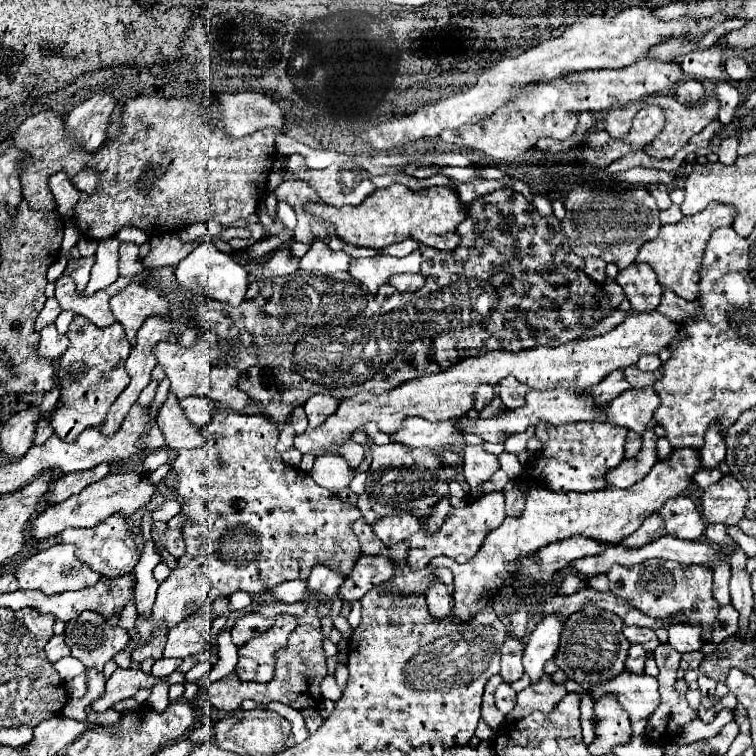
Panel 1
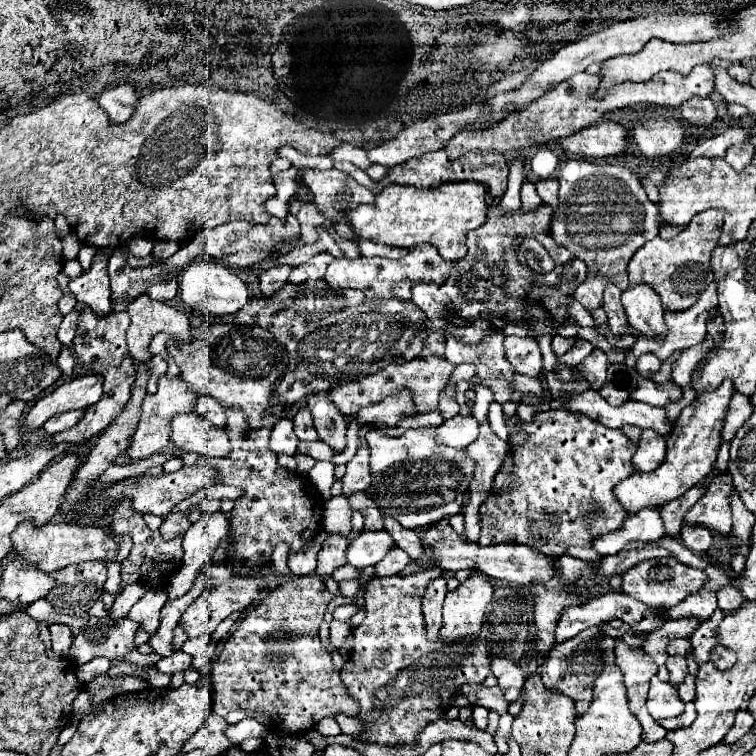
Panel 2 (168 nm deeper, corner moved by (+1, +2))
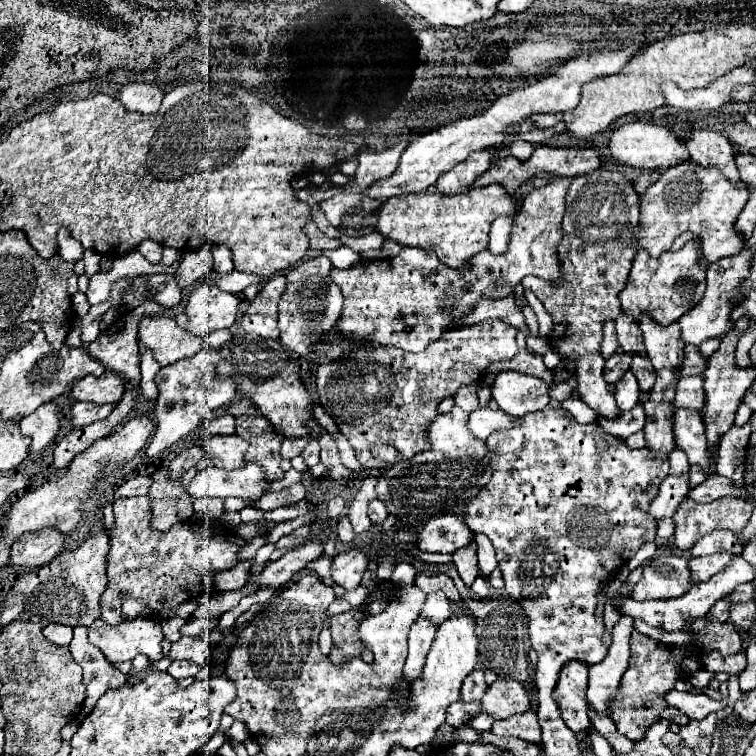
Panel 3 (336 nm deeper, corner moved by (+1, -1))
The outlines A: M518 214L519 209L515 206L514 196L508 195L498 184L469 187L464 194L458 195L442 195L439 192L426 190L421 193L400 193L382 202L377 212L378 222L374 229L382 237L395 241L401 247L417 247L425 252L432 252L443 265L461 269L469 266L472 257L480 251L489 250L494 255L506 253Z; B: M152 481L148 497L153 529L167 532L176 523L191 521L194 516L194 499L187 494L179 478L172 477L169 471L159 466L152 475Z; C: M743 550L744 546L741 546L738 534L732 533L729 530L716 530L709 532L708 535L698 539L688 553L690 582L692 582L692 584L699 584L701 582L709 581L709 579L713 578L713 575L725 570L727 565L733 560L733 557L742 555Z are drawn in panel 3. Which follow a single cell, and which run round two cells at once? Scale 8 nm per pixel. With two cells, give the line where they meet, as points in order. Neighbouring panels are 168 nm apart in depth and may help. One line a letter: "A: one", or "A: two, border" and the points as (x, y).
A: two, border (517, 209), (508, 215), (500, 215), (491, 224), (487, 249)
B: one
C: two, border (738, 555), (724, 549), (710, 554), (689, 556)

